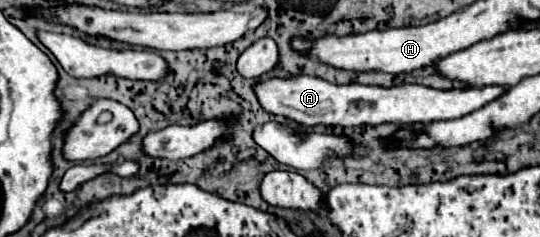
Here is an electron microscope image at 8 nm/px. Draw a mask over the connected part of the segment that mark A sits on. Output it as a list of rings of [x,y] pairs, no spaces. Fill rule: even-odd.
[[[296,76],[296,78],[270,78],[258,82],[254,92],[266,112],[286,116],[298,124],[306,126],[362,126],[362,124],[414,124],[414,122],[438,122],[438,120],[454,120],[462,118],[484,104],[492,102],[502,94],[500,86],[484,86],[484,88],[466,88],[466,90],[434,90],[418,84],[402,84],[394,88],[380,86],[362,86],[362,84],[330,84],[322,78],[314,76]]]

